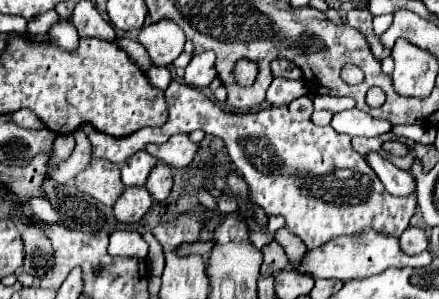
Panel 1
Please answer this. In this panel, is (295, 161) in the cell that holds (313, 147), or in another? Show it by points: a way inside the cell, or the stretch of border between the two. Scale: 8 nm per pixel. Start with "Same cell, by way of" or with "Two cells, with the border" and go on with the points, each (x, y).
Same cell, by way of (307, 160)

